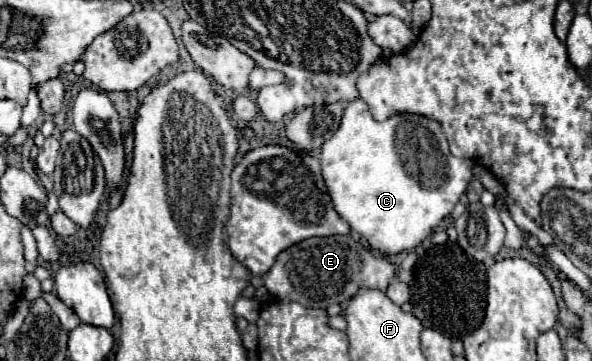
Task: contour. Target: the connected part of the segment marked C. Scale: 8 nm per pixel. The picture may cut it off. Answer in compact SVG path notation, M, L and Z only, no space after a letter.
M356 99L356 101L350 101L348 103L348 107L344 109L342 123L340 123L338 131L332 135L332 139L328 139L322 145L320 161L322 161L322 177L324 177L324 183L326 183L326 189L328 189L328 195L332 199L332 205L334 205L336 213L352 227L352 231L356 231L358 235L362 235L370 244L370 248L380 253L380 255L396 255L400 251L412 251L424 239L428 239L432 235L432 231L438 227L438 223L444 217L450 215L450 211L458 203L458 197L466 191L466 187L468 187L468 183L472 179L472 161L470 159L462 159L462 157L454 157L448 151L448 141L446 141L446 137L444 137L444 133L440 129L440 123L436 123L436 121L432 121L428 117L422 117L422 115L408 115L408 113L392 115L386 121L374 121L370 117L370 113L366 109L366 103L362 99Z

